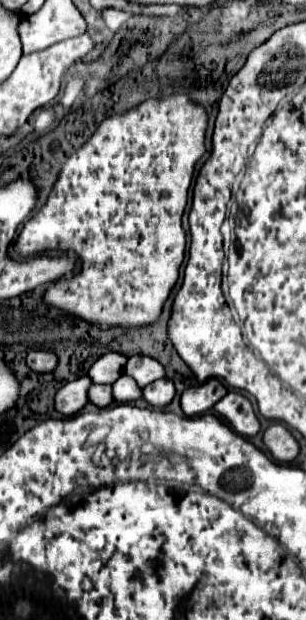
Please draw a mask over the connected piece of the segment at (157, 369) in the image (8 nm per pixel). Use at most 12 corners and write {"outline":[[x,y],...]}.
{"outline":[[145,355],[129,357],[125,373],[143,389],[165,377],[159,361]]}

